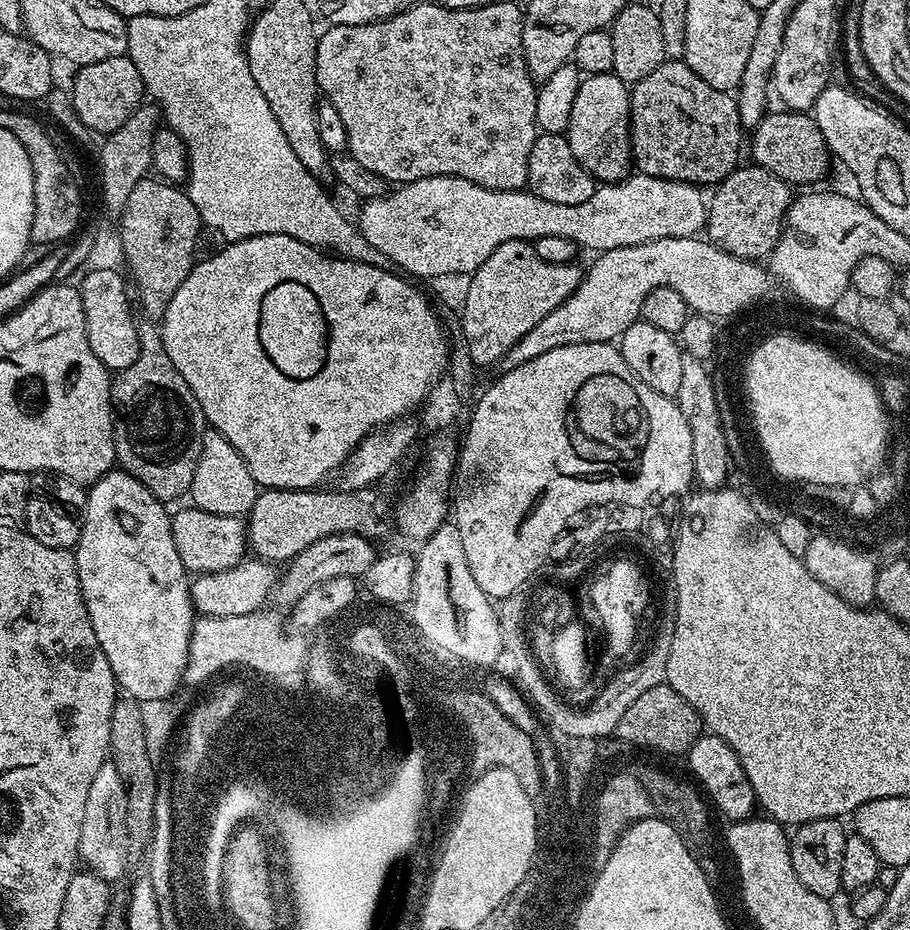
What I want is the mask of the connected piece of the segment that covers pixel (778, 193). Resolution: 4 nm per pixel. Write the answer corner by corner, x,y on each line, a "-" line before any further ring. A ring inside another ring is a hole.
749,163
749,168
737,166
726,179
715,185
713,196
708,202
708,219
705,221
707,239
723,250
734,254
743,260
763,261
772,255
774,246
784,229
784,215
794,199
793,189
782,178
770,174
770,170
760,167
759,164

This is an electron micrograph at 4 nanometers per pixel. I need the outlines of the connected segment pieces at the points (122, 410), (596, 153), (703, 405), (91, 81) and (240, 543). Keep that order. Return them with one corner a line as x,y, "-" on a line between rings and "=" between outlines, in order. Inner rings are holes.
144,318
136,329
140,343
138,358
134,358
134,366
115,373
112,382
116,464
138,478
154,498
171,502
191,493
206,421
198,398
186,386
186,378
174,370
174,362
170,362
166,346
162,346
159,327
=
611,72
584,76
580,82
574,110
570,110
567,138
574,158
598,182
615,184
629,175
632,163
632,133
630,118
630,88
=
684,359
682,382
674,397
676,405
682,410
682,418
686,418
686,426
690,426
690,443
694,449
694,480
704,490
725,487
729,483
728,471
734,468
726,434
723,432
714,376
708,373
708,367
703,360
=
127,56
86,64
77,72
80,73
70,85
71,100
78,118
92,134
107,134
118,130
118,126
122,126
122,122
126,122
126,118
130,118
130,114
134,114
145,103
146,93
138,74
138,66
134,66
134,62
=
187,506
181,512
173,511
172,533
174,546
178,546
178,558
182,558
189,573
217,572
230,570
230,566
239,564
249,551
248,530
245,521
238,516
210,514
195,506

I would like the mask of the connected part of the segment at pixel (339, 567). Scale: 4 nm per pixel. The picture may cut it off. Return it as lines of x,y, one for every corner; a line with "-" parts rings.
339,532
330,534
326,538
318,538
318,542
310,542
306,550
302,550
297,556
287,561
288,568
279,573
276,582
274,600
285,606
296,604
306,594
310,586
318,582
327,582
330,578
362,578
370,566
374,566
378,549
367,536
359,536
353,532

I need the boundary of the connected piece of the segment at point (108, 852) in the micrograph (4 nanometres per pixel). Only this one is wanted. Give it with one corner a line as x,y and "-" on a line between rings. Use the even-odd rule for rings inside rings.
105,762
94,774
94,782
90,782
90,790
86,794
86,818
82,818
82,838
80,839
80,860
85,864
87,871
96,873
97,876
109,882
117,882
124,876
124,843
130,835
126,827
128,815
128,792
124,786
124,780
118,774
116,765

